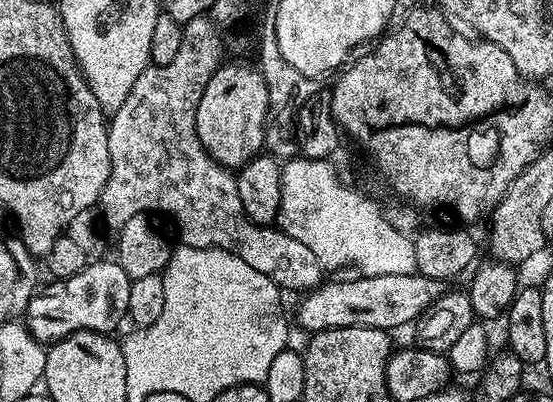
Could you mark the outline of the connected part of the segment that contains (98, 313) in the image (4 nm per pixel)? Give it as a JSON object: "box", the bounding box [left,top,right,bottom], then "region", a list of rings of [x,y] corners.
{"box":[24,259,131,343],"region":[[[94,259],[80,271],[71,277],[64,277],[55,280],[46,290],[35,292],[31,297],[24,314],[26,330],[38,341],[53,343],[72,335],[76,331],[92,331],[93,333],[113,334],[114,328],[128,317],[128,291],[130,290],[131,279],[114,259]]]}

